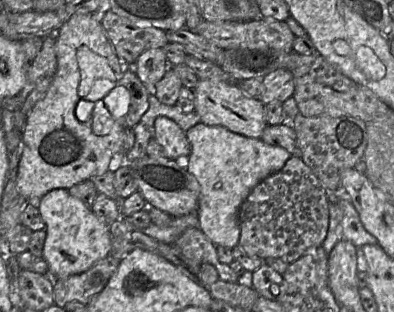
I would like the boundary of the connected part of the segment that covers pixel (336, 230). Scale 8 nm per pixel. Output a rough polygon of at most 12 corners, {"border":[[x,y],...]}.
{"border":[[342,187],[331,193],[329,227],[322,247],[357,247],[358,273],[365,272],[361,247],[377,240],[365,230]]}

